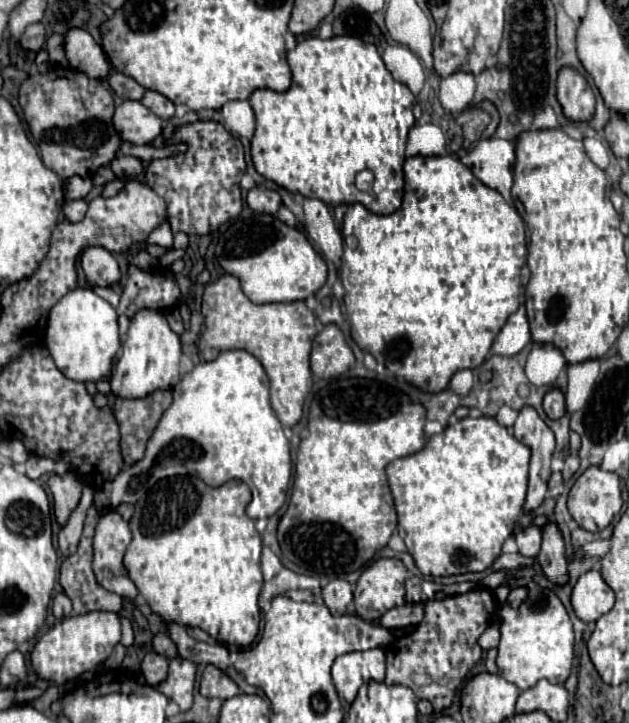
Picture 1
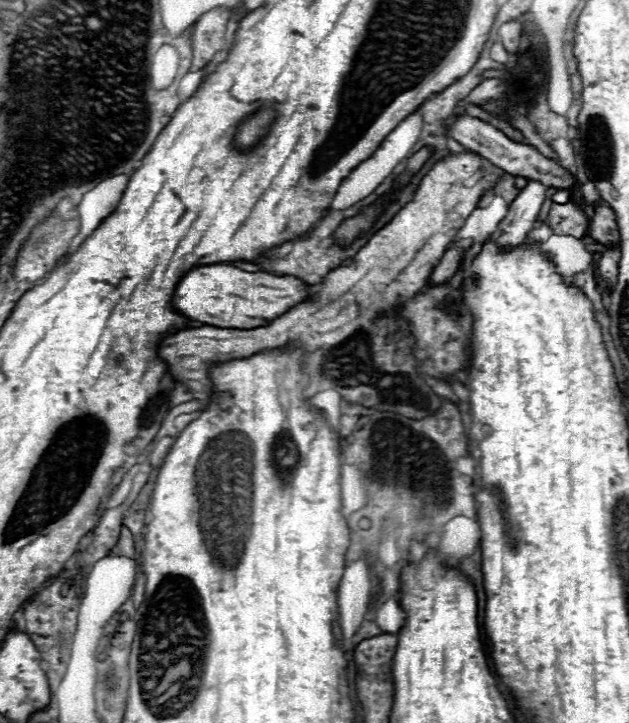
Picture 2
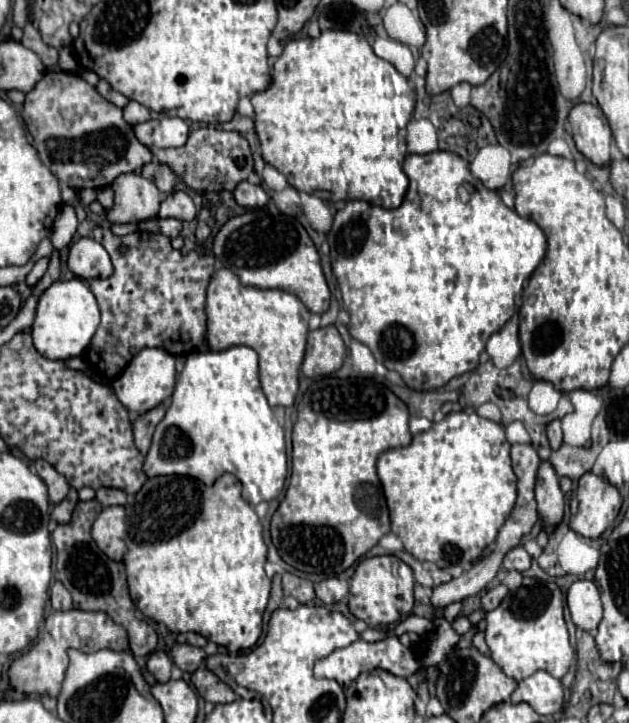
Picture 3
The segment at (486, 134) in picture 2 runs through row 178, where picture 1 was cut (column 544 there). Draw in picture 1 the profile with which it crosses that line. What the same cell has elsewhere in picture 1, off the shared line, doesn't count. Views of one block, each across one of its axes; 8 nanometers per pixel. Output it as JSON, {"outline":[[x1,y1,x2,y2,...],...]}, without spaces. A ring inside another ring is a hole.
{"outline":[[558,524,544,526,544,540,542,550,538,554,538,562,542,566,544,576,554,582,556,586,562,586,568,582,568,562,564,556,564,542]]}

